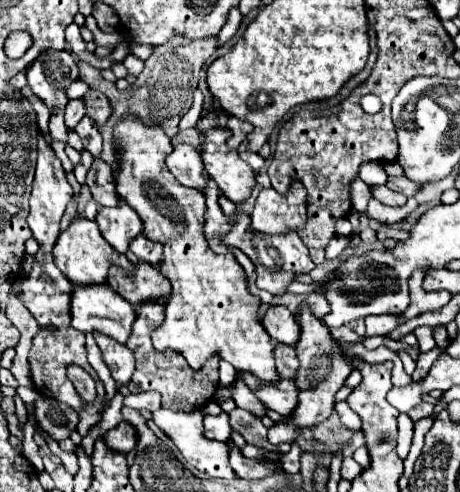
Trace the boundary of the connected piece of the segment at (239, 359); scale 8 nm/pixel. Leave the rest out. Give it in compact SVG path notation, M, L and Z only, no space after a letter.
M125 115L115 127L115 145L119 145L121 161L121 171L115 177L117 193L143 219L143 235L151 241L163 243L163 265L159 271L173 287L171 299L165 305L165 325L153 331L153 347L157 351L179 351L195 371L199 371L213 355L229 361L237 371L235 381L231 383L231 399L237 407L263 419L267 405L263 405L263 401L259 401L245 385L241 371L251 373L265 383L279 381L281 377L273 357L275 343L261 325L257 315L261 299L247 291L247 277L241 265L231 253L217 255L205 247L205 195L199 189L183 187L167 169L165 157L173 151L173 145L159 125L143 125L135 117Z

